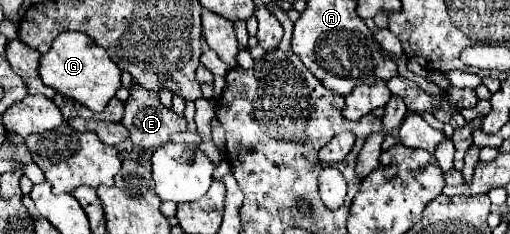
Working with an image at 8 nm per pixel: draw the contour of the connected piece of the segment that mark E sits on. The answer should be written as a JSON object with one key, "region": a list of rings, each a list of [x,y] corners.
{"region":[[[134,82],[132,88],[130,88],[130,98],[126,100],[126,110],[124,110],[122,124],[130,132],[132,144],[136,144],[140,148],[158,148],[158,146],[170,142],[170,138],[174,134],[180,134],[180,132],[188,130],[188,124],[186,124],[184,116],[178,116],[172,108],[166,108],[160,102],[158,92],[146,90],[138,82]]]}

